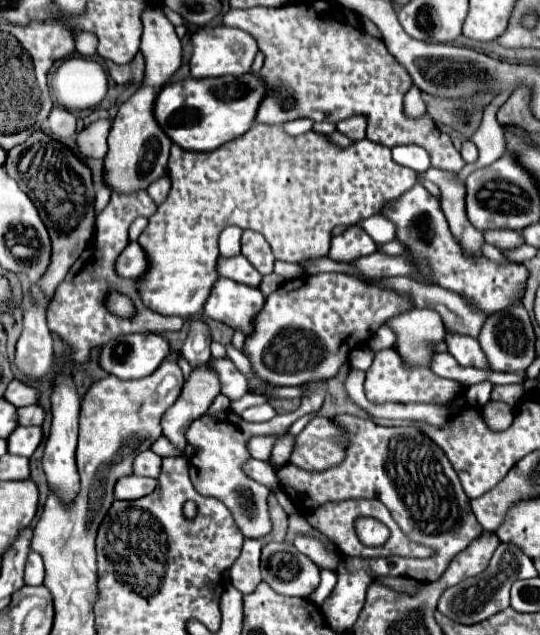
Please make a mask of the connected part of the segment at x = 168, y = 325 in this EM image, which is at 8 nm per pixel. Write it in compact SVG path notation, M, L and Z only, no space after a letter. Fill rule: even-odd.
M138 190L136 194L116 194L112 192L110 202L106 208L96 216L96 234L86 250L72 265L58 290L56 298L48 310L48 328L50 332L58 334L70 346L70 362L74 366L82 366L90 360L90 354L96 346L108 344L112 338L120 334L134 334L134 332L178 332L184 326L184 318L180 316L162 316L144 306L140 298L140 286L136 278L118 278L116 274L116 258L128 246L128 228L134 218L146 216L156 210L152 198L148 198L146 190ZM110 292L120 292L128 296L136 308L132 318L122 318L112 314L106 308L106 298Z

